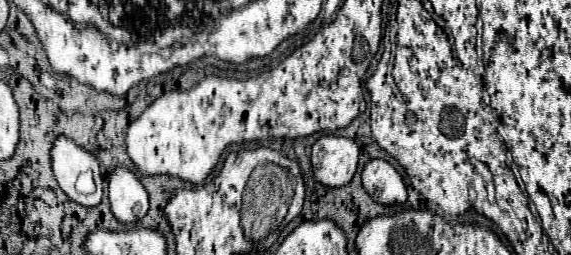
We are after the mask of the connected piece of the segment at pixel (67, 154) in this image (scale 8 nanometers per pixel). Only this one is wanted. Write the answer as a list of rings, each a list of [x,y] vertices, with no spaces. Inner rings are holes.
[[[58,136],[50,150],[52,160],[52,172],[60,184],[60,188],[66,192],[66,196],[82,206],[98,206],[102,200],[102,176],[98,170],[98,160],[84,148],[76,146],[70,138]],[[92,170],[96,190],[94,194],[80,194],[76,192],[76,178],[80,172]]]

